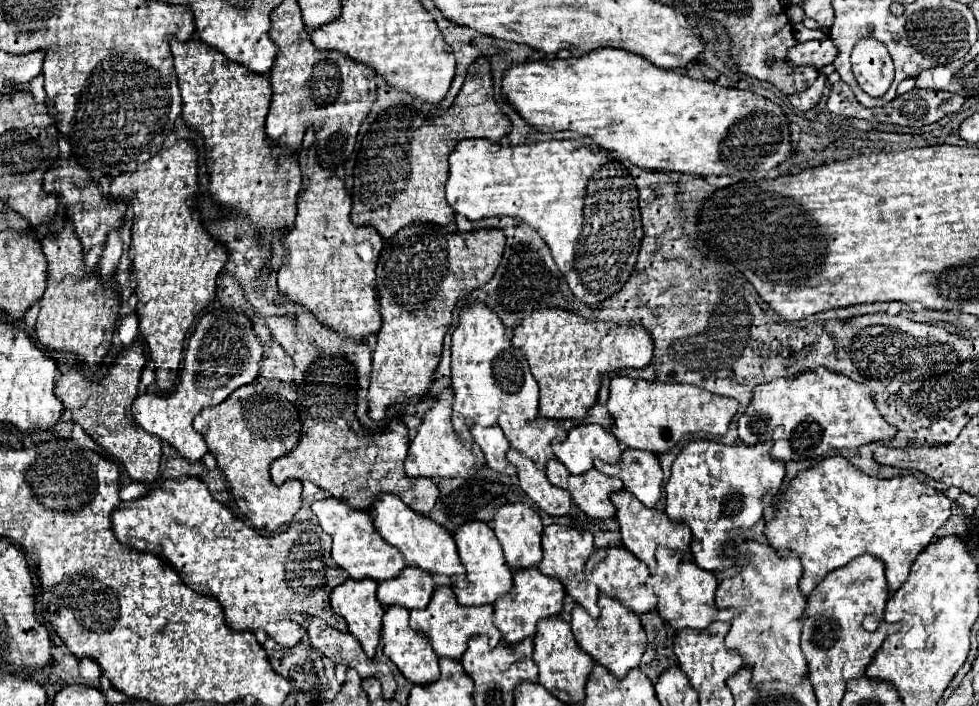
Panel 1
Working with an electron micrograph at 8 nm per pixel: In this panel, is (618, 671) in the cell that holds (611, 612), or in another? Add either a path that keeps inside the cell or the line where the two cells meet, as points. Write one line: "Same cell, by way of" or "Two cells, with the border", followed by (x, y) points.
Same cell, by way of (619, 635)

